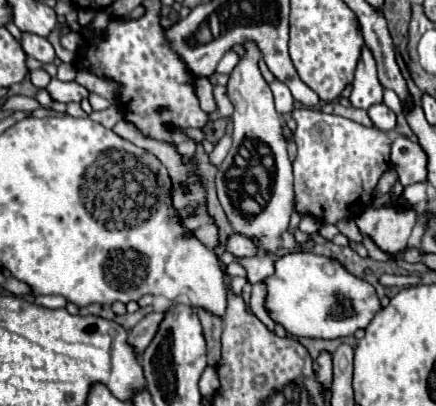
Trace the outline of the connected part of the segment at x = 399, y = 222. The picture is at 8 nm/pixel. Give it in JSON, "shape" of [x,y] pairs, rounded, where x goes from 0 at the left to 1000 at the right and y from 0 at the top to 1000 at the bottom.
{"shape":[[[917,446],[899,461],[899,490],[894,505],[872,515],[835,515],[817,534],[821,564],[844,579],[876,618],[885,623],[917,623],[940,584],[940,569],[954,549],[954,515],[945,510],[917,510],[908,495],[927,475],[927,456]]]}

